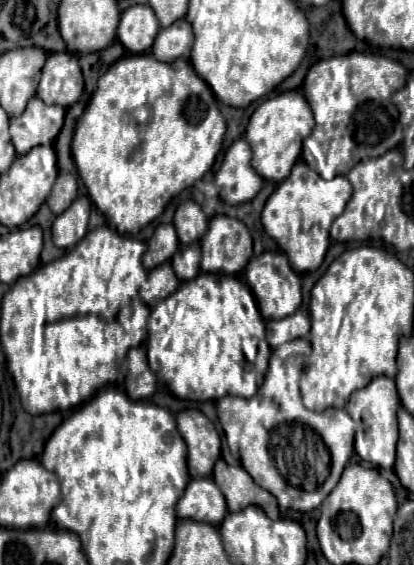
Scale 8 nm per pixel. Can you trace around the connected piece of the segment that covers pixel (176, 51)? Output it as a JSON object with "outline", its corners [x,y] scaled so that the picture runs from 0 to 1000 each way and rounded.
{"outline":[[[447,34],[423,37],[408,48],[384,51],[384,62],[370,76],[370,101],[389,108],[457,104],[457,90],[466,80],[466,55]]]}

